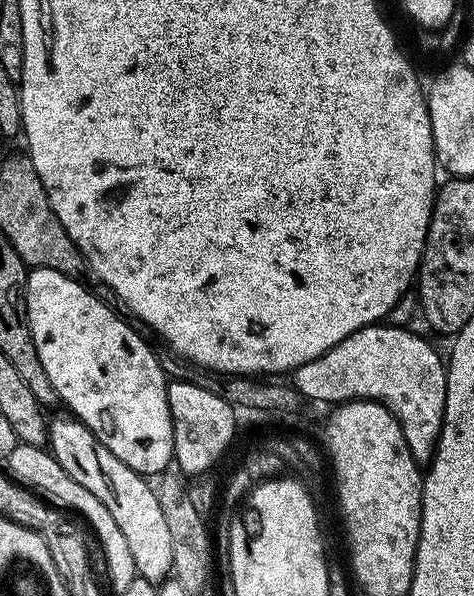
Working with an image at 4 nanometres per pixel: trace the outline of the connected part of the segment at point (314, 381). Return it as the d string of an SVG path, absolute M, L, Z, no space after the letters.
M390 322L370 324L348 334L344 342L320 354L320 358L312 358L312 362L304 362L304 366L295 368L292 385L307 401L319 400L322 404L330 404L329 406L345 404L351 400L372 400L375 404L383 404L396 418L399 433L406 443L405 448L412 454L415 462L426 466L433 460L444 420L446 364L424 337L417 336L406 328L393 328Z

